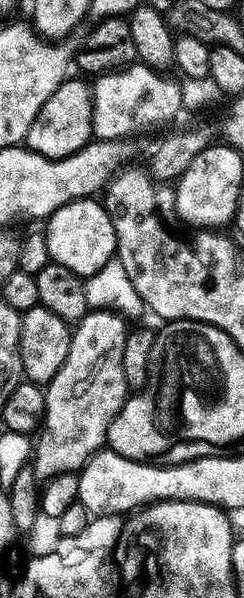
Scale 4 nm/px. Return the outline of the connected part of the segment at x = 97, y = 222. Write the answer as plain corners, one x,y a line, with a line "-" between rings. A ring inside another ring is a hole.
94,197
79,198
65,204
51,213
45,222
45,233
49,244
49,256
52,262
69,268
69,272
86,280
105,268
108,260
116,257
115,229
102,201

